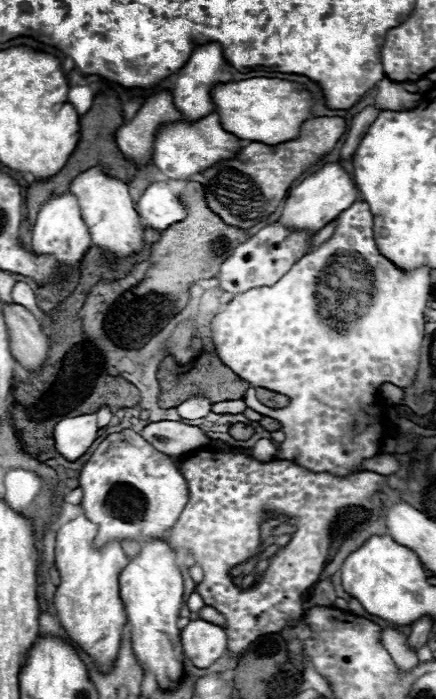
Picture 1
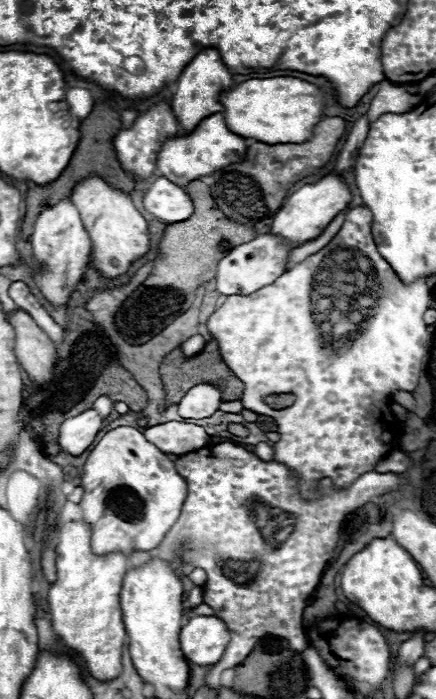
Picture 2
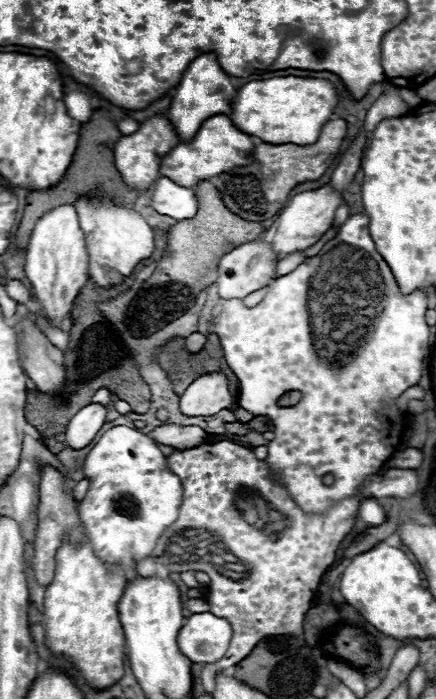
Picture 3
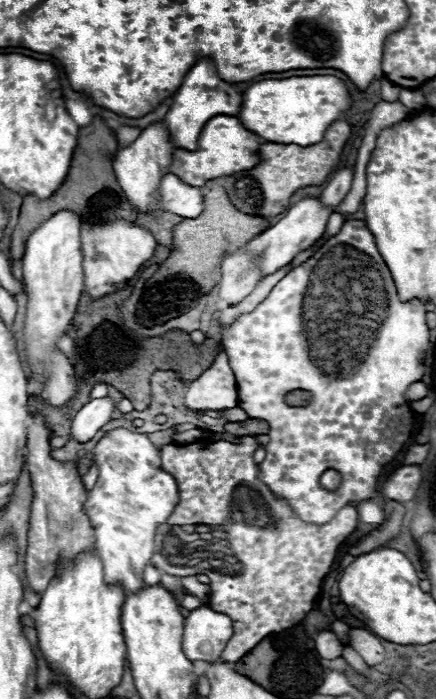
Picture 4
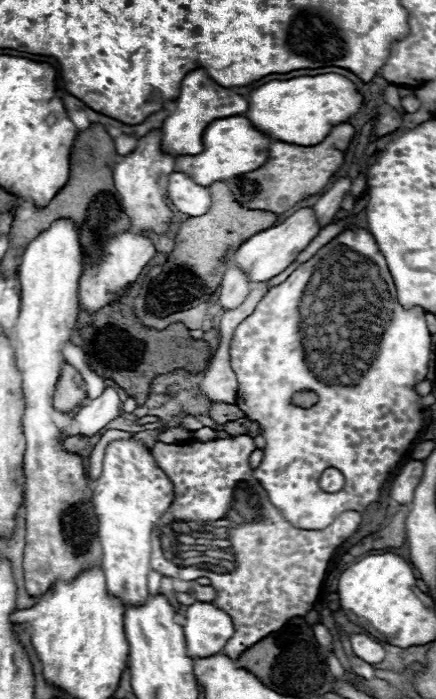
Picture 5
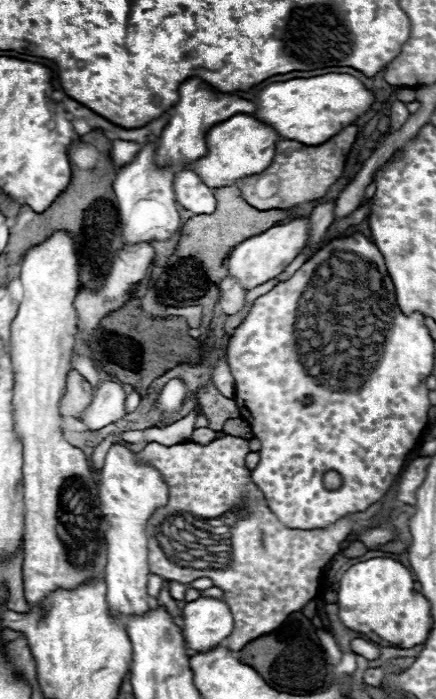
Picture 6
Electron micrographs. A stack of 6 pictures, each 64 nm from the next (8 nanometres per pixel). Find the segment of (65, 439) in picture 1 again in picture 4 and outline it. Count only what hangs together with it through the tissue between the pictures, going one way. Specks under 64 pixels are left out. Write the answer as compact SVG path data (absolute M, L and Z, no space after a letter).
M110 396L98 398L98 400L90 400L74 416L70 438L76 440L76 442L88 442L88 440L92 440L94 434L106 422L112 420L114 410L116 410L116 404L114 404L114 400Z

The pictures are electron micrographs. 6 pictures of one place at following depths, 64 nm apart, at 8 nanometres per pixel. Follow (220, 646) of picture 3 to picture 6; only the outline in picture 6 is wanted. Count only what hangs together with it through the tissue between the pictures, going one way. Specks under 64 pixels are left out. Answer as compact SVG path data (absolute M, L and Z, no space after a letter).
M198 598L186 602L182 610L182 634L194 652L208 652L232 634L232 614L222 600Z

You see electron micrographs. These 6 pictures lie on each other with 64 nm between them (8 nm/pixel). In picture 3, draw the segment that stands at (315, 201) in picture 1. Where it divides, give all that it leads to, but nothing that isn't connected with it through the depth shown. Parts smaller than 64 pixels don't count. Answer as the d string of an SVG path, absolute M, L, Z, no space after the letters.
M324 184L318 190L304 190L296 196L292 196L288 200L288 204L276 214L274 224L264 232L262 240L272 242L272 248L276 250L280 260L296 250L306 250L312 244L316 244L322 238L322 234L330 228L334 214L336 214L336 208L340 204L344 204L344 194L332 190L330 184Z

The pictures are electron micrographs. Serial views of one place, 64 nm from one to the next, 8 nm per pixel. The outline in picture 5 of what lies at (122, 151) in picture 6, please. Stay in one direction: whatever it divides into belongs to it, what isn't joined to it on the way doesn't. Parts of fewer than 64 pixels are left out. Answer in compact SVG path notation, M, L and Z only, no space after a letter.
M120 134L114 144L116 144L116 152L118 154L128 154L128 150L132 150L132 146L136 146L138 138L136 136L126 136L126 134Z

